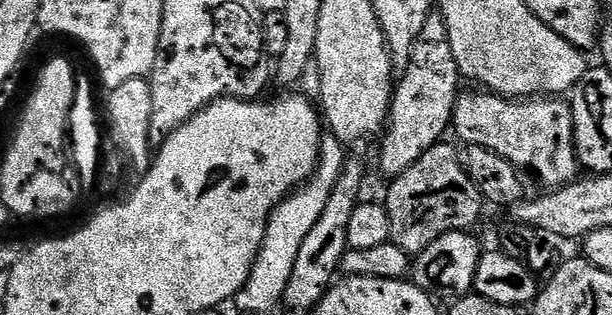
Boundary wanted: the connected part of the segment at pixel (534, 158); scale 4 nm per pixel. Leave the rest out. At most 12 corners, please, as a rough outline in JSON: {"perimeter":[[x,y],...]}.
{"perimeter":[[462,92],[453,125],[537,183],[578,174],[564,98]]}

